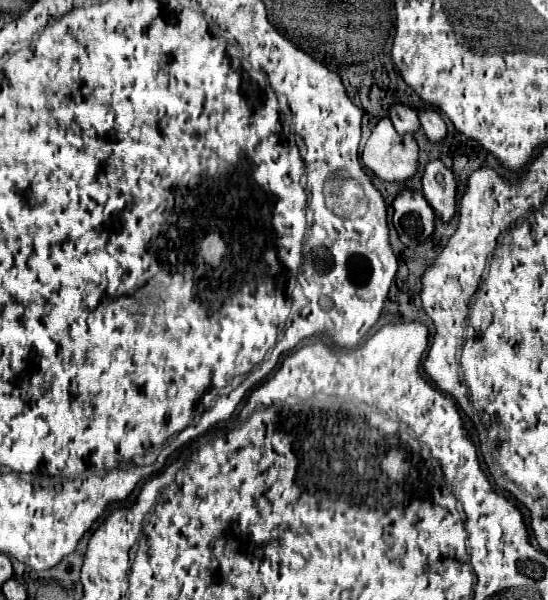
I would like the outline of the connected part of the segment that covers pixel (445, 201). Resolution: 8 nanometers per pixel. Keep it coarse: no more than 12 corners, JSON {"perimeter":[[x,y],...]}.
{"perimeter":[[441,160],[427,162],[423,194],[449,222],[455,214],[455,178]]}

